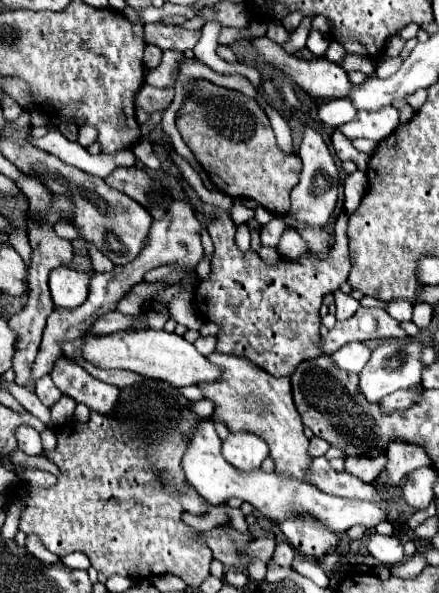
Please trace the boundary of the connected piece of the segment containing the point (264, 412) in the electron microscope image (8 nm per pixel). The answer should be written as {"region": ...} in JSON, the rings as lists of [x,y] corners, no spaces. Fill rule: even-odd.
{"region":[[[211,353],[207,359],[223,367],[223,379],[219,383],[199,385],[205,397],[215,403],[213,417],[223,419],[229,431],[255,431],[261,439],[267,441],[271,457],[275,459],[275,471],[283,471],[297,479],[303,479],[303,469],[311,463],[307,455],[309,441],[303,435],[303,423],[291,397],[291,379],[273,377],[243,357]]]}

